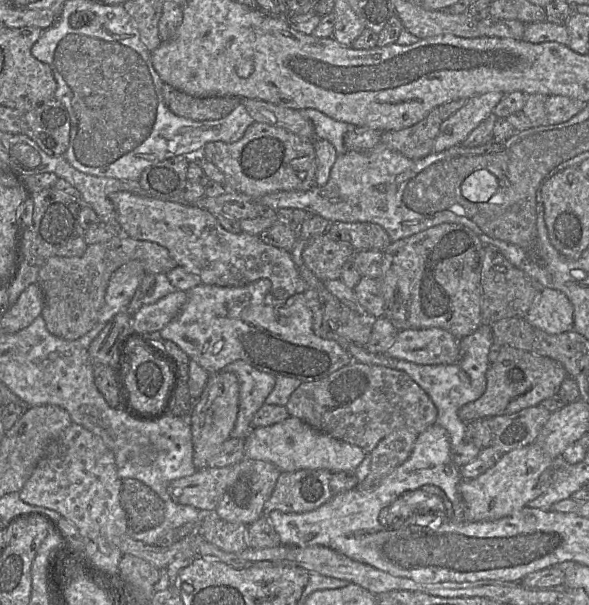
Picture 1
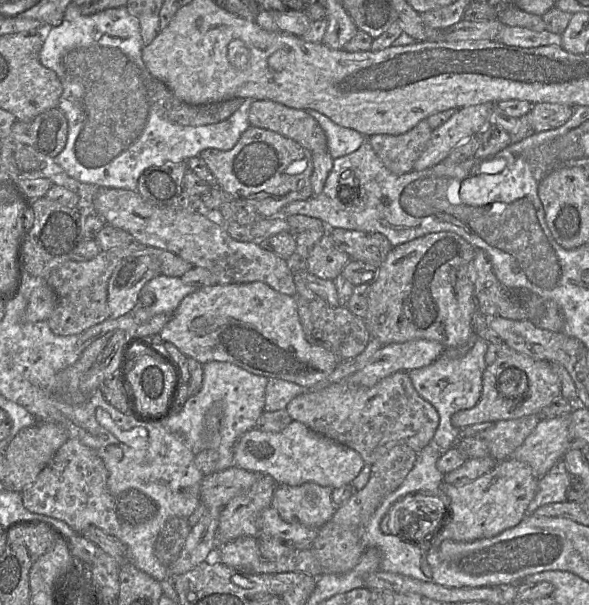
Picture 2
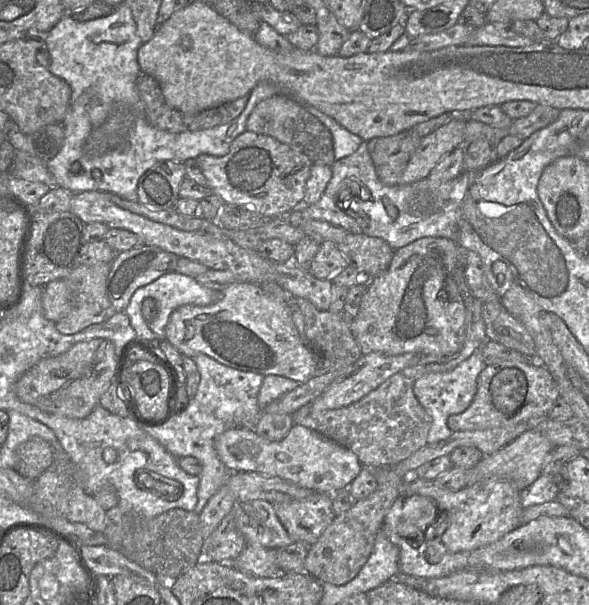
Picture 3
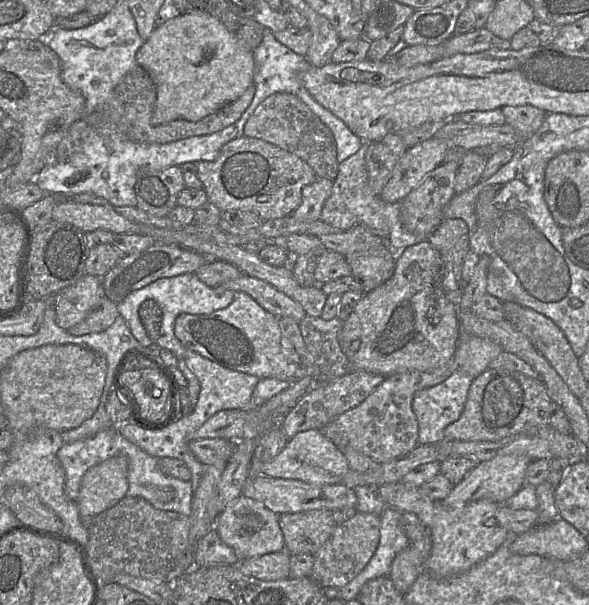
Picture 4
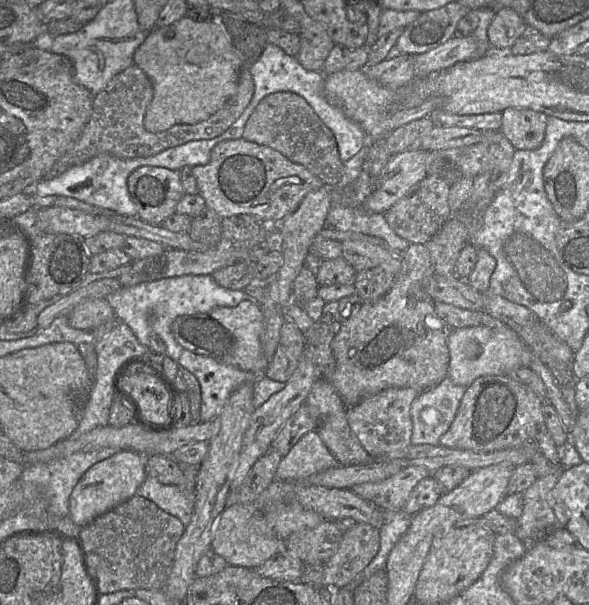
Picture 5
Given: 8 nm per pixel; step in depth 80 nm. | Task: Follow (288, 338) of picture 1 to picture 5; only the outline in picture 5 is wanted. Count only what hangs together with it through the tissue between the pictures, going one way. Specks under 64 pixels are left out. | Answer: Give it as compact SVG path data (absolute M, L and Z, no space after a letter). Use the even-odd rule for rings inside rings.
M250 298L235 307L215 307L209 312L179 316L171 325L175 340L184 349L258 376L264 375L270 363L261 346L263 330L262 308Z

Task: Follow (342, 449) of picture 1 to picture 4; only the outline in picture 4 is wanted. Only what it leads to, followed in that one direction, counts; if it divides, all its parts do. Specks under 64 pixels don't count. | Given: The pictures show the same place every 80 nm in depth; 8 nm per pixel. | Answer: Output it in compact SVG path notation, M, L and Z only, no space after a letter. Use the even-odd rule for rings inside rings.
M307 430L289 439L284 449L274 459L264 464L261 474L309 484L332 485L339 484L349 471L348 462L336 444L325 437L321 430ZM205 438L189 442L195 458L203 465L226 466L232 456L237 441L224 438Z

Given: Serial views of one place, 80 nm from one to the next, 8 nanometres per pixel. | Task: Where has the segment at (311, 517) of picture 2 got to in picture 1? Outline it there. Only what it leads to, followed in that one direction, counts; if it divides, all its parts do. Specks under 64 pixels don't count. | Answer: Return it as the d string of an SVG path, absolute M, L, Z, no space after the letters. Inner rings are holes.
M327 469L280 472L273 493L264 505L264 514L268 515L274 510L284 513L305 513L319 508L333 496L330 478L331 472Z

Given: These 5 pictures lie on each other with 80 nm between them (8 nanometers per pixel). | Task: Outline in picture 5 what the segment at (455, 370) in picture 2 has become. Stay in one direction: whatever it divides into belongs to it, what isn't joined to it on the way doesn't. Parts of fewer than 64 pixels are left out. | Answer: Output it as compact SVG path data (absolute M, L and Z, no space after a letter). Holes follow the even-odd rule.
M446 376L432 389L421 391L411 404L411 445L437 445L448 430L467 387L455 385Z

